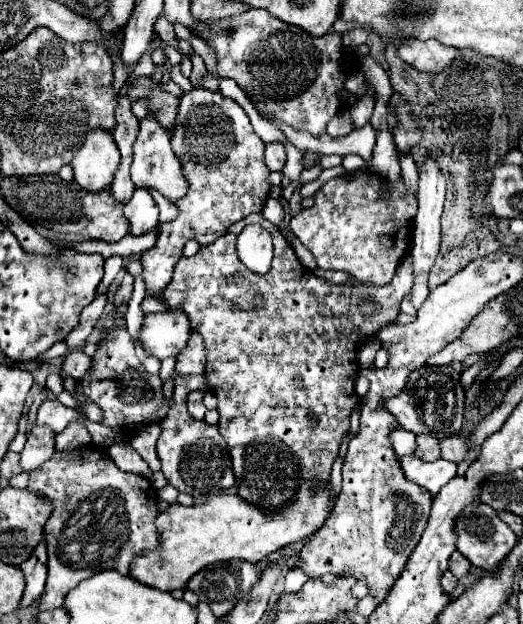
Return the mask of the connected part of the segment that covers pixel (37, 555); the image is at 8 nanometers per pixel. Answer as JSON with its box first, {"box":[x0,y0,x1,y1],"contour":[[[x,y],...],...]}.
{"box":[20,539,46,607],"contour":[[[42,539],[40,545],[36,545],[36,549],[32,551],[32,557],[28,557],[28,561],[24,561],[24,565],[20,565],[20,569],[26,575],[26,589],[20,601],[20,607],[28,607],[34,603],[34,599],[38,599],[44,591],[46,585],[46,541]]]}

